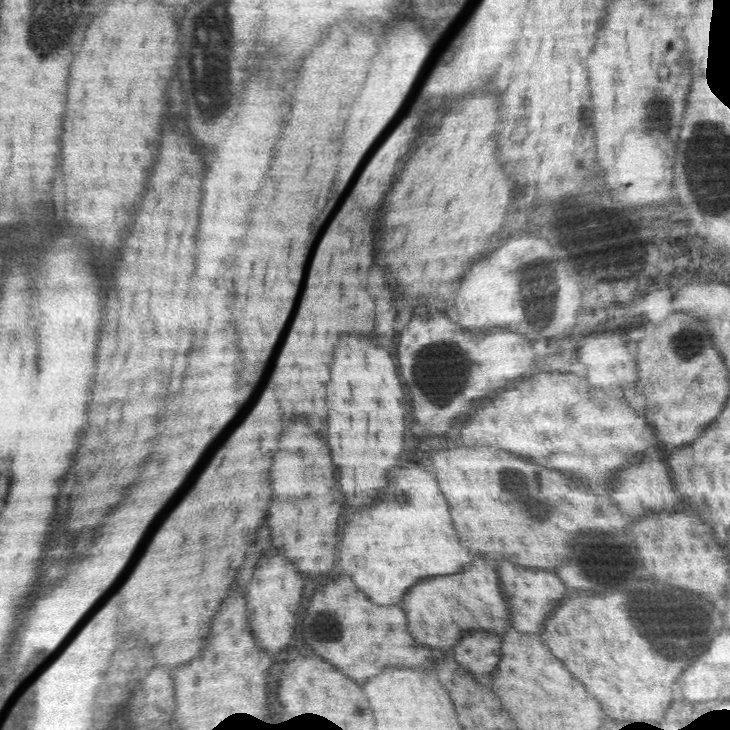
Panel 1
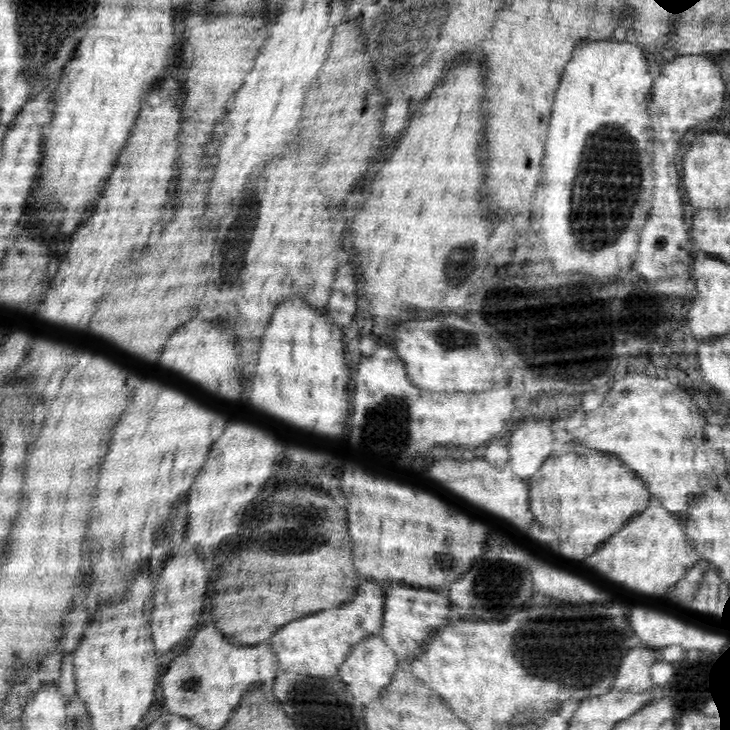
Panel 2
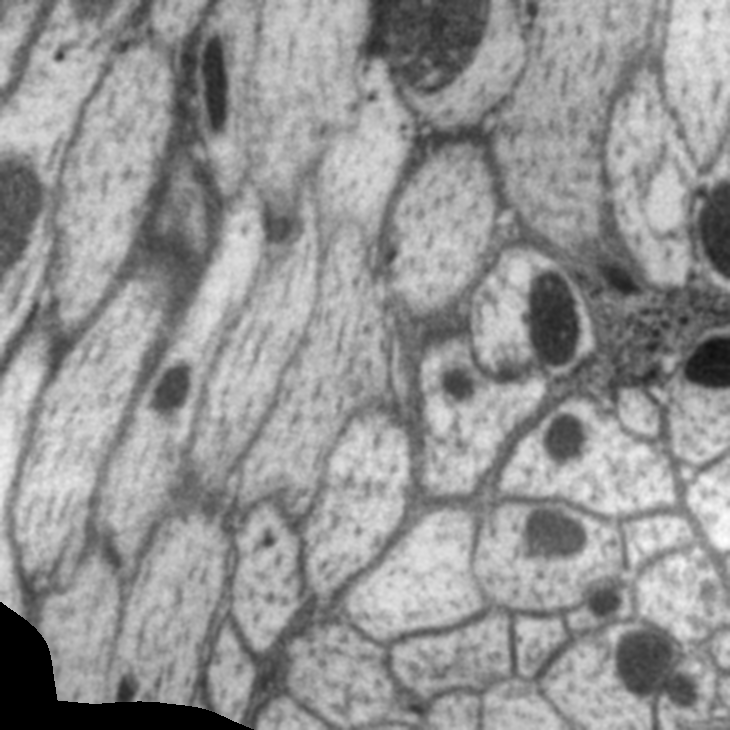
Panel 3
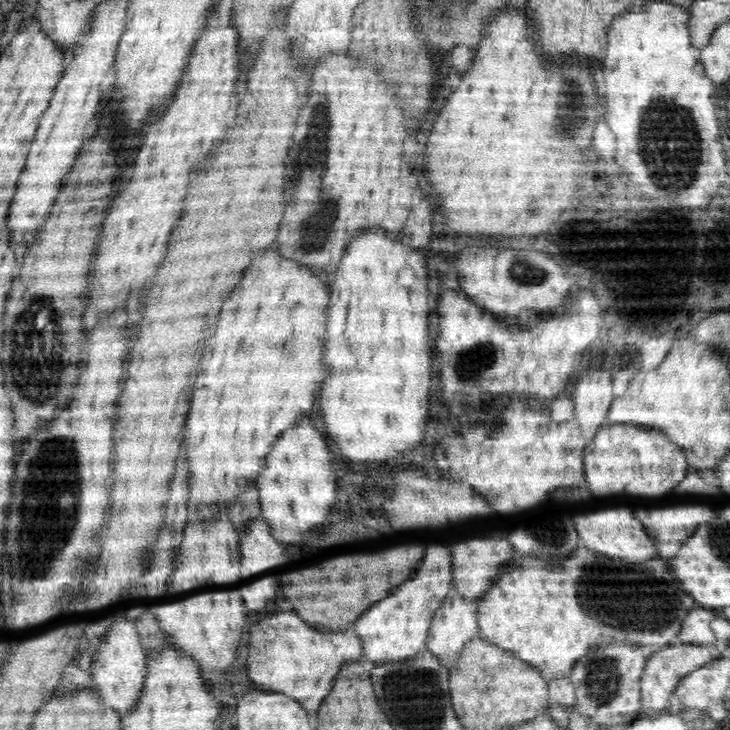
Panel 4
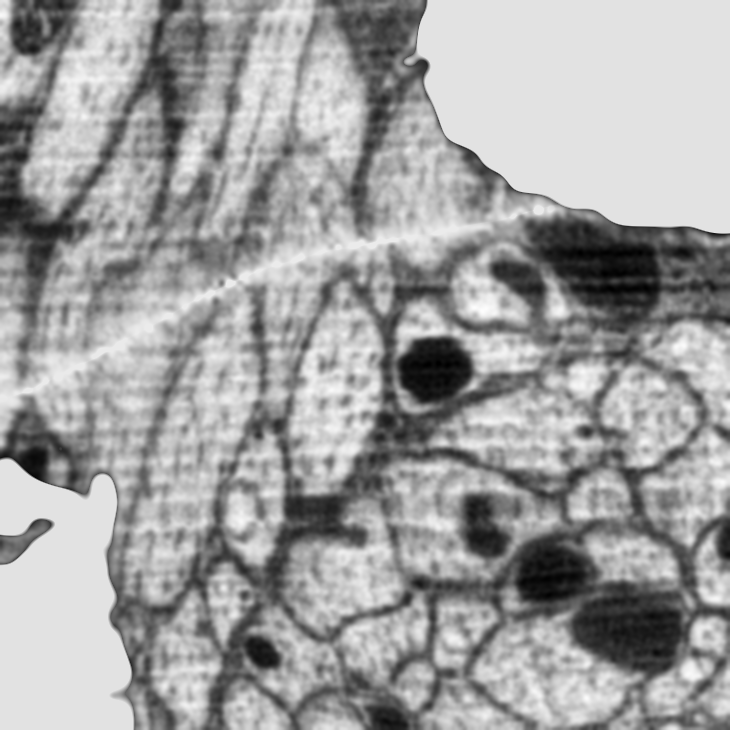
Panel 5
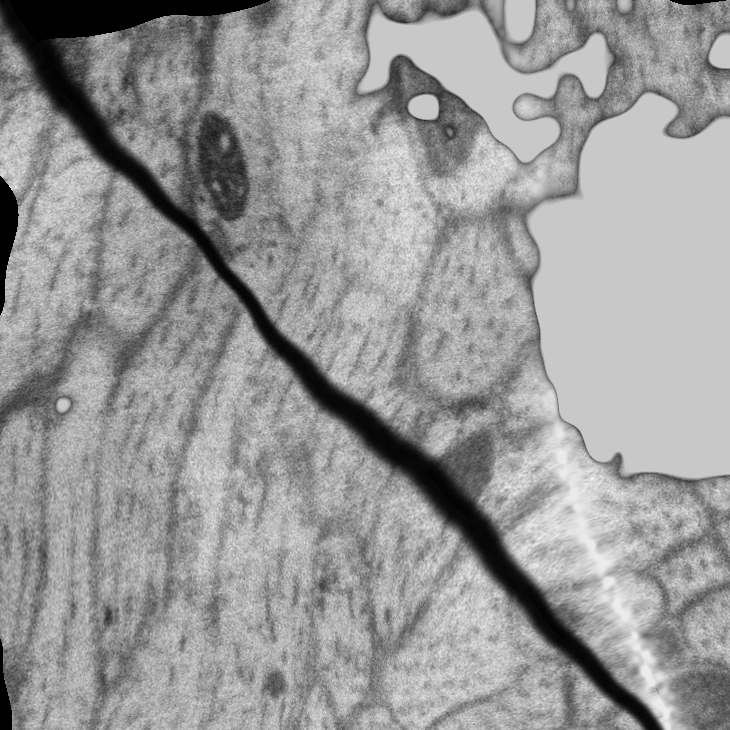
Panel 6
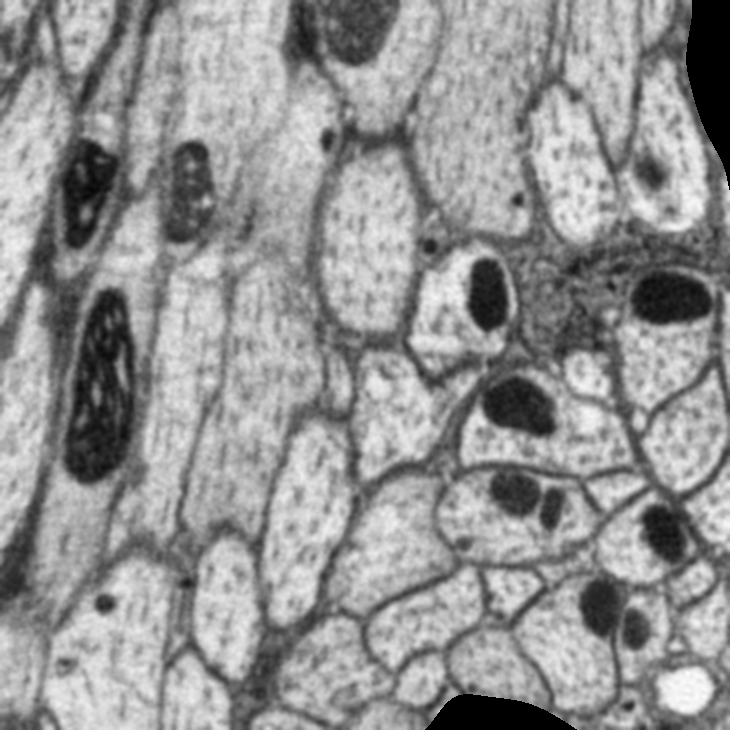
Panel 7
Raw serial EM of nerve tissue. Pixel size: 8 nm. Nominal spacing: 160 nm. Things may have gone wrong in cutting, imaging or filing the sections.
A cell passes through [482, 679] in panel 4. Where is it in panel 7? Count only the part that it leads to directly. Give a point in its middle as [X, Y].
[499, 681]

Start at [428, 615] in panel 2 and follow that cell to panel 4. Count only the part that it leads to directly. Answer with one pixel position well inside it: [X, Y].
[475, 568]

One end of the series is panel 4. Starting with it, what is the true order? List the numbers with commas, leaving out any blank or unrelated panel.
4, 2, 5, 1, 6, 3, 7

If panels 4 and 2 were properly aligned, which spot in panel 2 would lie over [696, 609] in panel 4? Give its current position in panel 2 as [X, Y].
[630, 653]

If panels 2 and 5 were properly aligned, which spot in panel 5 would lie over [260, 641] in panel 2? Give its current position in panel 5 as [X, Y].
[314, 629]

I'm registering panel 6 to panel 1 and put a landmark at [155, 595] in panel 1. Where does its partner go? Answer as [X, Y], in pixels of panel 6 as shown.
[234, 718]

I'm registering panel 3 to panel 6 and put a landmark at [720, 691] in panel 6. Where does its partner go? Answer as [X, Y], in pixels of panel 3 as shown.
[648, 640]

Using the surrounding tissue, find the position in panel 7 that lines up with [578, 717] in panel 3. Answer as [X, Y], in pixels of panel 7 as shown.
[530, 650]

